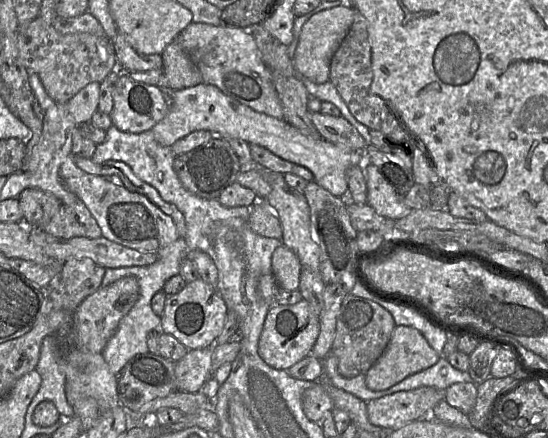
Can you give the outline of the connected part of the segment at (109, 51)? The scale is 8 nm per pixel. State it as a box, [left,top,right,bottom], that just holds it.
[17,17,118,104]

